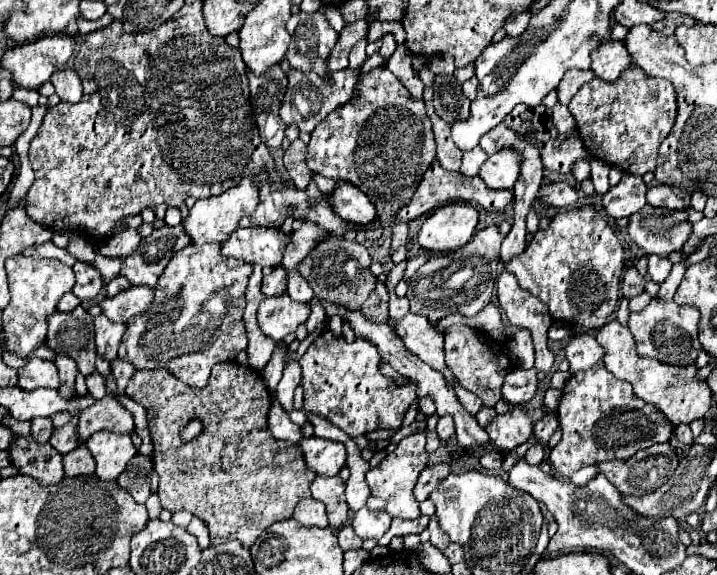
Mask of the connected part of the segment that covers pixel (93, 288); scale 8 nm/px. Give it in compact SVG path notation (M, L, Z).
M77 262L73 266L75 270L75 276L77 276L77 282L73 286L73 294L81 300L89 300L89 298L95 298L101 288L103 288L103 276L97 268L85 264L85 262Z

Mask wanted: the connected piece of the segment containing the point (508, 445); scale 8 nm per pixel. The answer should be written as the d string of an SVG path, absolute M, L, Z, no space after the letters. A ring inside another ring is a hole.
M515 408L505 414L497 414L495 420L485 426L485 432L495 450L511 452L531 436L533 422L525 410Z

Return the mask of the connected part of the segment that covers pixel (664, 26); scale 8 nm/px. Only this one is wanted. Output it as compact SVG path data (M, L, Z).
M667 14L661 22L651 24L651 28L665 34L665 36L671 36L679 24L695 24L695 22L691 18L687 18L687 16L683 16L683 14Z

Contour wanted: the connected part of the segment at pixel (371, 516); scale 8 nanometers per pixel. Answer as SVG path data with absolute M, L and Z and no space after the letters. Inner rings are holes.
M361 508L355 514L351 526L355 528L355 532L357 532L359 538L363 538L363 540L367 540L367 538L379 540L389 530L391 520L393 518L389 514L385 514L385 512L373 512L369 508Z

